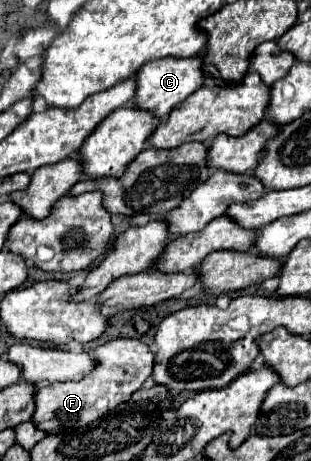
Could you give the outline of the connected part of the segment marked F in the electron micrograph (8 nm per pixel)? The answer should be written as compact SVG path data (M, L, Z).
M113 339L91 351L95 369L81 381L65 381L61 385L47 385L35 391L33 425L47 435L57 435L67 429L81 429L101 415L109 413L121 403L127 403L133 391L139 391L143 381L151 375L153 351L139 339Z

